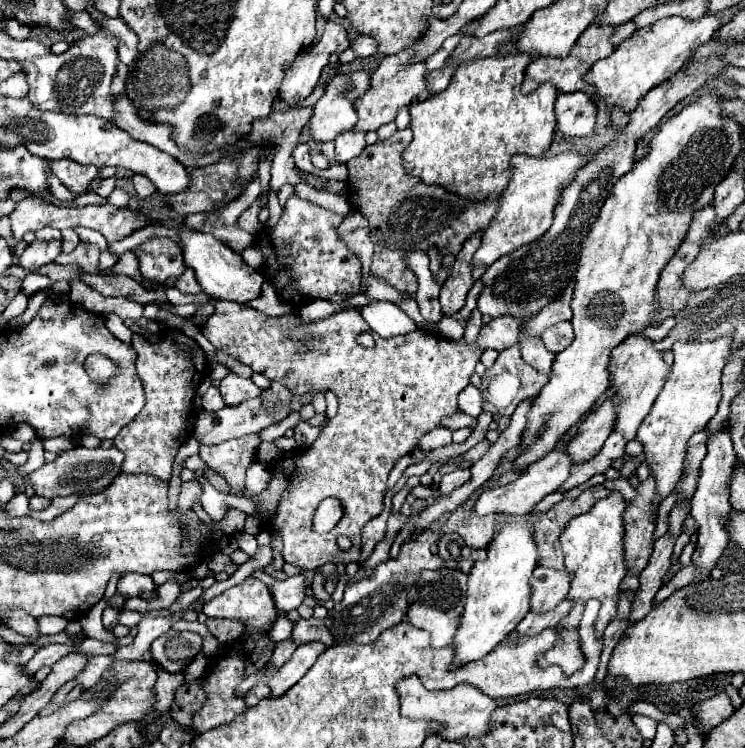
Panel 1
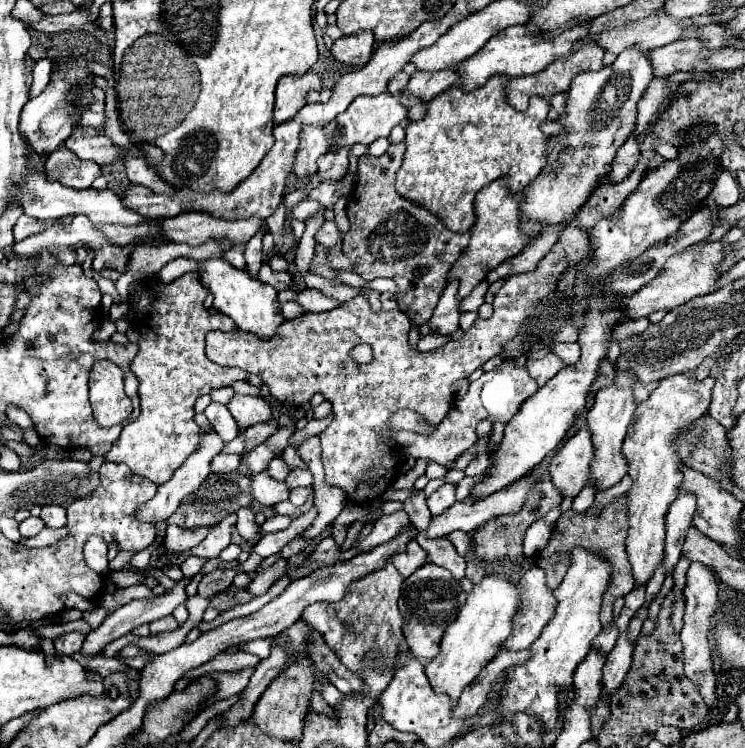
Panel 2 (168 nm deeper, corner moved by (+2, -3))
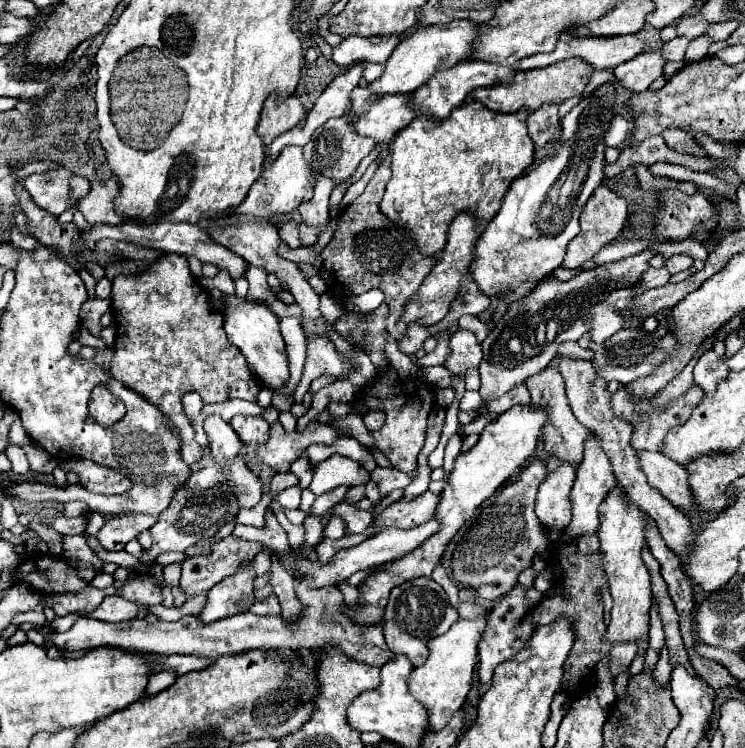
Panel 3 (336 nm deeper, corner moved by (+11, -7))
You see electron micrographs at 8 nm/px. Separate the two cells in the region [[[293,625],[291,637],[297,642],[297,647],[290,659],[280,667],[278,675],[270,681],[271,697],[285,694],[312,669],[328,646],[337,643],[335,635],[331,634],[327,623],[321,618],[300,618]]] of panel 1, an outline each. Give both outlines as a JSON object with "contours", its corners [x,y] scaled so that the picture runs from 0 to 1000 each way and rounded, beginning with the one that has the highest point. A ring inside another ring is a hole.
{"contours":[[[[403,826],[393,836],[391,852],[399,858],[399,862],[424,857],[434,858],[440,865],[452,860],[450,849],[444,848],[439,833],[435,833],[431,826]]],[[[424,857],[399,862],[389,881],[376,892],[373,902],[362,910],[364,932],[379,930],[391,917],[403,910],[419,894],[426,880],[438,866],[434,858]]]]}

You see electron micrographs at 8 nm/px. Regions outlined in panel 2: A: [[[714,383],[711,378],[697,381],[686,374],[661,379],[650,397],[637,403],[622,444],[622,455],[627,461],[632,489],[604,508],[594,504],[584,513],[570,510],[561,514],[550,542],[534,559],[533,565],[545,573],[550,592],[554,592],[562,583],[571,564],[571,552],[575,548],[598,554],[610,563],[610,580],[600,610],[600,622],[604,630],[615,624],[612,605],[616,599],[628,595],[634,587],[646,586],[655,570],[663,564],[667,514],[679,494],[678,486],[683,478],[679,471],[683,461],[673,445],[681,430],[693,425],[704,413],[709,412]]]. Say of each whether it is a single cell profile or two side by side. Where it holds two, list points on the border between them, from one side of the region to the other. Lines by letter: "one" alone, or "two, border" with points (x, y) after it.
A: two, border (624, 495), (627, 524), (624, 544), (635, 586)

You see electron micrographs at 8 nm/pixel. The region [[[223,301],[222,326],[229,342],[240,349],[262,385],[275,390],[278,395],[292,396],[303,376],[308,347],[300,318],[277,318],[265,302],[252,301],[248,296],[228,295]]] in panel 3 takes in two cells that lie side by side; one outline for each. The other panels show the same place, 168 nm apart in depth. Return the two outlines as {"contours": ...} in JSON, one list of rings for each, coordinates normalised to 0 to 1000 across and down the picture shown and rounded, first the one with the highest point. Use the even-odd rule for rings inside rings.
{"contours":[[[[306,394],[299,402],[302,414],[298,416],[298,436],[307,457],[319,464],[332,487],[340,489],[350,513],[370,523],[385,511],[389,500],[384,461],[376,444],[376,425],[356,404],[338,402],[333,396],[322,398],[319,394]]],[[[393,422],[376,425],[376,444],[384,461],[389,500],[385,511],[373,517],[369,525],[379,529],[392,529],[407,503],[413,460],[405,443],[403,425]]]]}

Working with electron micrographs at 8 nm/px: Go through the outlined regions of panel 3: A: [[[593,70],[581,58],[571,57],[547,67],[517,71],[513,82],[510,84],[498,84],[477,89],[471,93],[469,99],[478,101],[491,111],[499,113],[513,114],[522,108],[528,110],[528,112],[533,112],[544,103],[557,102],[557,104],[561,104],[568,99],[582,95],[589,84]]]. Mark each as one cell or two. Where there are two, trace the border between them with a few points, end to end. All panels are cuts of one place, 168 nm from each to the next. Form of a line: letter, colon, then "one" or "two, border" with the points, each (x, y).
A: one

